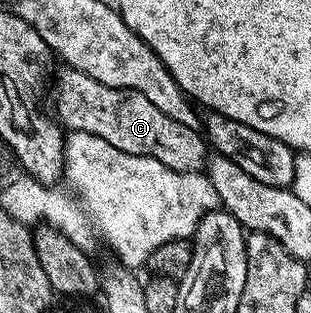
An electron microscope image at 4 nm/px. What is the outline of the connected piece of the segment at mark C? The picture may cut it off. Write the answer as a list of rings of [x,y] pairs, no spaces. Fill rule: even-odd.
[[[63,67],[59,78],[55,81],[55,113],[60,126],[72,133],[88,133],[105,139],[117,151],[125,151],[134,157],[152,157],[165,167],[182,173],[198,173],[206,166],[209,160],[209,145],[204,134],[199,129],[185,127],[185,123],[177,123],[177,119],[169,119],[165,111],[156,107],[150,99],[145,99],[141,91],[132,89],[118,89],[117,87],[105,87],[105,83],[97,83],[97,79],[89,79],[81,71],[70,67]]]

